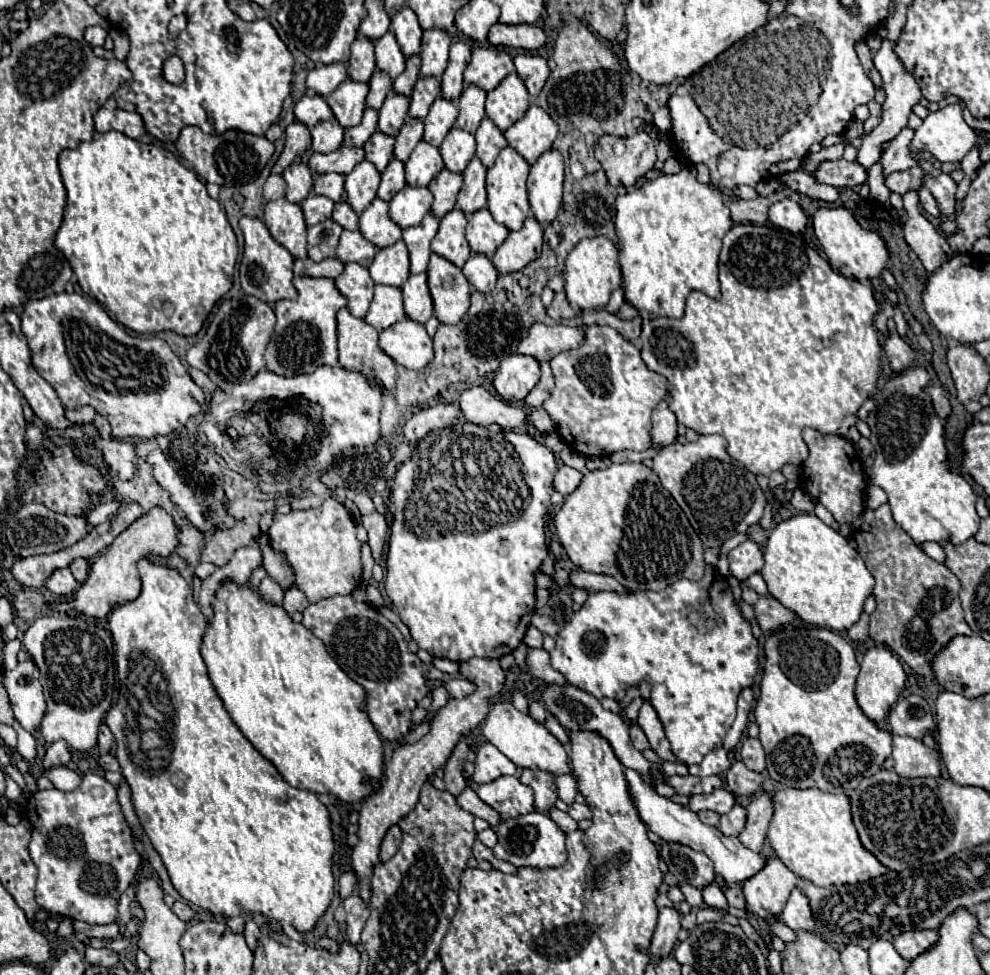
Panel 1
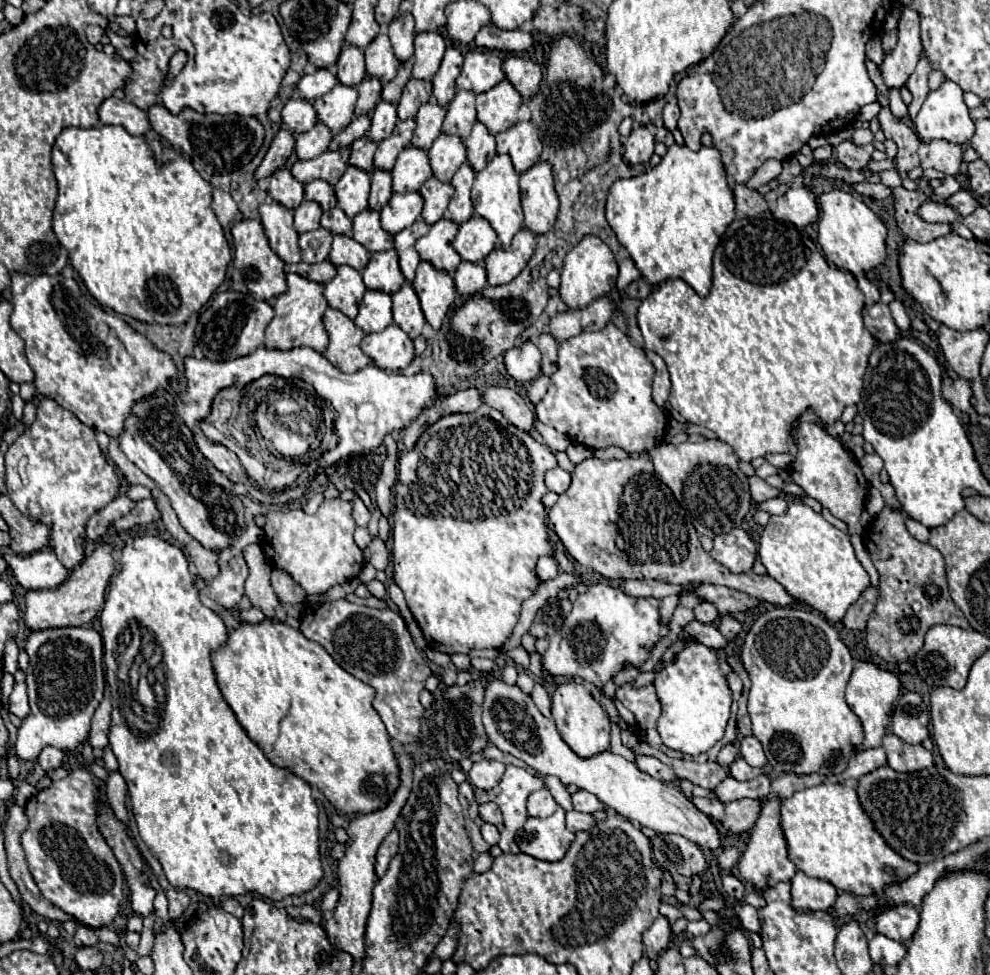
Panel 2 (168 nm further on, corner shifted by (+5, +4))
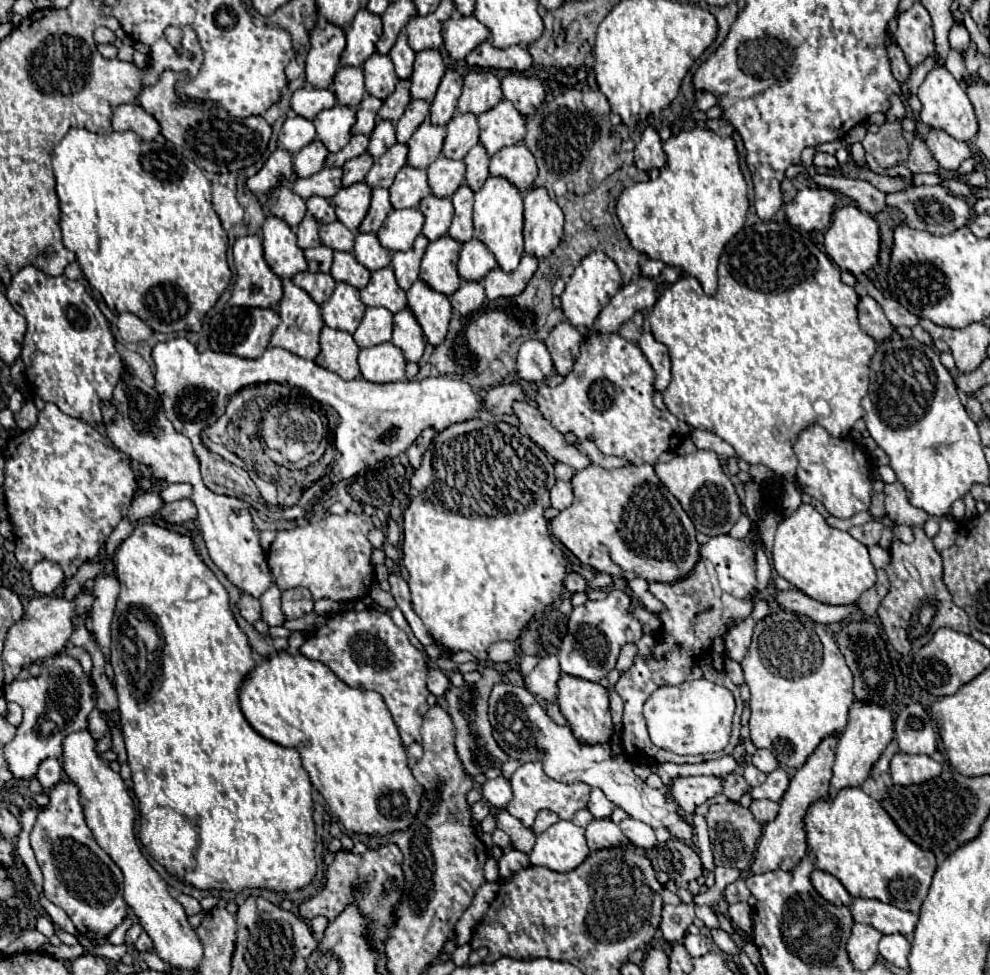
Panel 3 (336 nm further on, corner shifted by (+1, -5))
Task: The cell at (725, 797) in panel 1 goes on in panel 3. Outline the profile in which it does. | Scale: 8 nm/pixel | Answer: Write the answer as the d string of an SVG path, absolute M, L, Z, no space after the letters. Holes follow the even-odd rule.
M776 768L774 772L768 774L768 780L762 784L762 786L756 786L750 790L752 798L760 800L760 798L766 798L766 800L774 800L774 802L780 802L784 792L788 790L788 784L790 784L790 776L786 770L782 768Z

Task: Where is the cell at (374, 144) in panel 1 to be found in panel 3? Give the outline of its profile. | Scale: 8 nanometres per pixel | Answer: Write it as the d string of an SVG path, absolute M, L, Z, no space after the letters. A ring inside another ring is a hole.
M362 154L358 158L352 158L348 160L342 170L344 170L344 176L342 176L342 186L350 186L350 184L356 184L356 182L362 182L370 170L370 166L374 164L372 156L370 154Z

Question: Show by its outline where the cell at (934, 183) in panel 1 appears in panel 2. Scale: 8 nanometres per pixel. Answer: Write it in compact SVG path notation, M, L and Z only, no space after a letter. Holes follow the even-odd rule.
M948 141L920 143L920 149L918 149L920 167L924 171L936 169L944 175L958 175L964 149L966 149L966 145L954 145L954 143L948 143Z

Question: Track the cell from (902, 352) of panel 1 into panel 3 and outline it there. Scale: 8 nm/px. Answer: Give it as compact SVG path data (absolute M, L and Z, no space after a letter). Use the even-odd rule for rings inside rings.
M870 296L860 298L860 302L858 302L858 320L860 320L862 330L866 334L870 334L876 342L884 342L892 336L892 324L884 316L882 306Z

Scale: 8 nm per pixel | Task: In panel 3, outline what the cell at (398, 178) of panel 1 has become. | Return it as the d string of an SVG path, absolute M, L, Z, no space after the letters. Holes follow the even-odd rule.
M376 188L372 190L372 202L370 202L370 210L366 214L366 218L362 220L360 224L360 232L370 232L370 234L376 234L382 226L382 222L386 220L388 212L392 210L390 206L390 200L388 200L388 190L384 188Z

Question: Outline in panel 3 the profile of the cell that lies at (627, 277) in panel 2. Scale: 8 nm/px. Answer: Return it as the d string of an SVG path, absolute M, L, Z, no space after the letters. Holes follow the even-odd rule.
M648 260L646 264L642 264L642 276L648 276L648 278L658 278L660 272L664 270L664 262L658 262L658 260Z

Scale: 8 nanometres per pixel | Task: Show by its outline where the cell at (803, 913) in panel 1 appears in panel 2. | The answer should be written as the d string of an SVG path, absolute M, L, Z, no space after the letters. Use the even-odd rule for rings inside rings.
M802 871L792 879L792 905L798 913L828 911L834 903L836 889L828 881L810 879Z

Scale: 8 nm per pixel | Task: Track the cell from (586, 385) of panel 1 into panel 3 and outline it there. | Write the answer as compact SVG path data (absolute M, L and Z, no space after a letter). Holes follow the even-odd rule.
M598 334L586 338L580 348L580 358L574 364L574 370L564 378L556 388L542 386L538 390L536 402L540 412L558 428L562 434L574 432L580 440L588 438L604 454L612 454L628 460L630 464L656 464L662 452L674 452L689 434L689 426L670 412L662 412L652 404L654 392L654 370L638 344L624 340L620 334Z

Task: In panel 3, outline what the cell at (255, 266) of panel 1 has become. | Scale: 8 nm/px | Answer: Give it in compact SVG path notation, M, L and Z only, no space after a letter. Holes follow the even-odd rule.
M244 236L234 242L234 268L236 268L236 284L230 298L232 306L270 308L282 300L282 280L266 264L262 252L262 240L258 236Z

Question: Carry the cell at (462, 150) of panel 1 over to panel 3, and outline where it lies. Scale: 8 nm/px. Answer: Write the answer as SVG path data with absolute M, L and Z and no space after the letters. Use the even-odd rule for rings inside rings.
M438 156L436 162L428 166L428 182L432 194L438 198L450 198L464 182L464 174L466 166L462 160L450 160L446 156Z

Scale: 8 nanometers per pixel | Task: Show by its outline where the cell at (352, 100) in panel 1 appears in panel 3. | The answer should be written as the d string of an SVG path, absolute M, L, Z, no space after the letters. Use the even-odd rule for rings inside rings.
M336 104L334 108L322 110L314 118L316 138L328 148L328 152L338 152L350 142L350 128L356 122L356 112L348 106Z

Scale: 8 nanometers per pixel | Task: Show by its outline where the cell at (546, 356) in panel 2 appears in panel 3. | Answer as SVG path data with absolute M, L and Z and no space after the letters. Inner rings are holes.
M560 322L554 326L554 330L544 340L548 352L552 354L552 362L558 370L558 374L566 376L574 368L574 358L580 354L580 344L584 342L584 336L580 330L570 326L570 322Z

